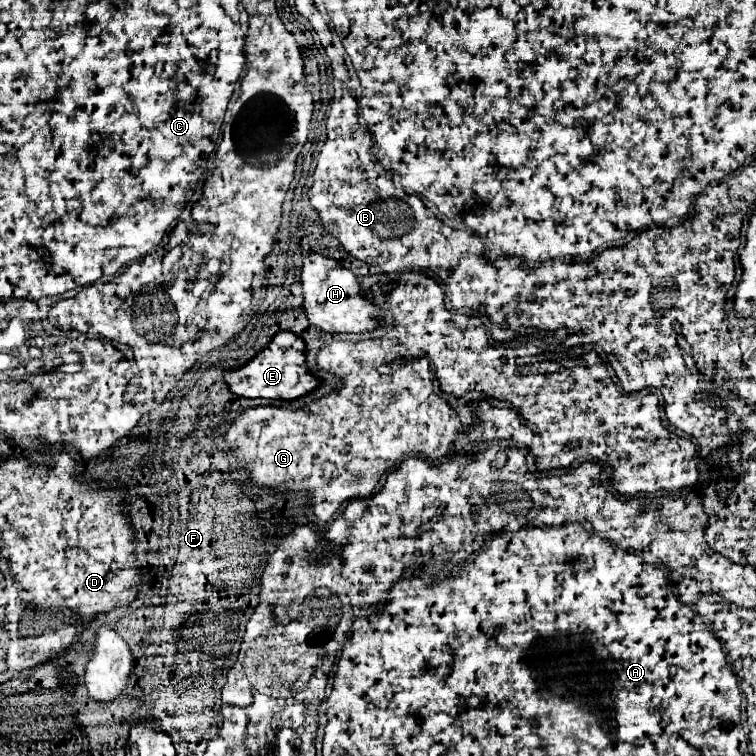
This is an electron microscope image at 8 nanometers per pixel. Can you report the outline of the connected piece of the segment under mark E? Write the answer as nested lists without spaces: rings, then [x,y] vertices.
[[[277,332],[267,348],[255,354],[247,364],[227,370],[225,382],[229,390],[243,398],[271,398],[271,400],[293,400],[305,396],[317,388],[317,380],[307,372],[305,366],[305,344],[293,332]]]

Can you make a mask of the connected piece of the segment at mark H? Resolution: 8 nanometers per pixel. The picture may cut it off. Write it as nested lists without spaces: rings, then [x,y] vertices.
[[[309,254],[301,266],[301,288],[303,310],[309,322],[323,332],[367,332],[379,324],[379,308],[371,302],[365,302],[357,276],[339,266],[333,258]]]

